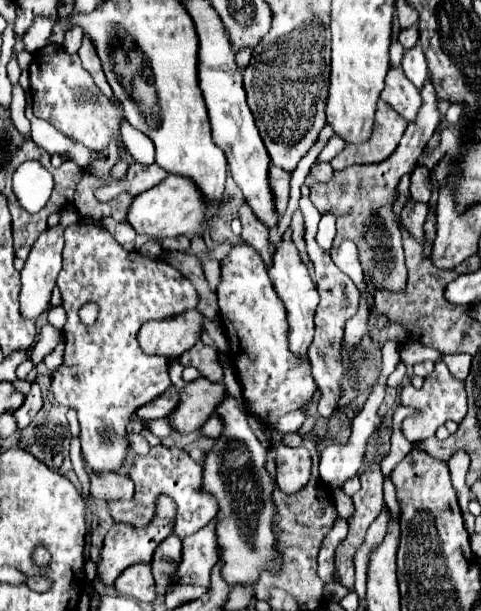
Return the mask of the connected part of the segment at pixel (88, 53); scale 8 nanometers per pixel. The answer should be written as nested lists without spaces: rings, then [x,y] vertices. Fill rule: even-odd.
[[[84,36],[83,38],[82,46],[78,51],[78,55],[81,59],[83,68],[89,72],[95,84],[101,88],[101,92],[119,104],[119,100],[113,96],[111,86],[107,84],[107,79],[102,69],[102,63],[96,54],[95,46],[87,36]]]

